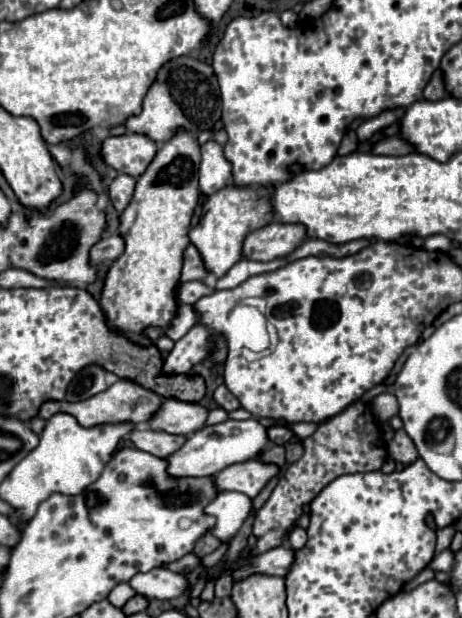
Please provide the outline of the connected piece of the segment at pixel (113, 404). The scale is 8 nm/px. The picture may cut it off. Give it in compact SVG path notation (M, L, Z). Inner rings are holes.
M119 379L117 383L107 387L101 395L95 395L93 399L85 399L81 403L65 403L65 401L43 403L39 415L43 419L49 419L55 413L69 413L83 427L95 427L95 425L103 425L103 423L135 423L137 425L137 423L149 421L161 409L161 403L163 403L163 397L159 397L157 393L153 393L129 379Z

